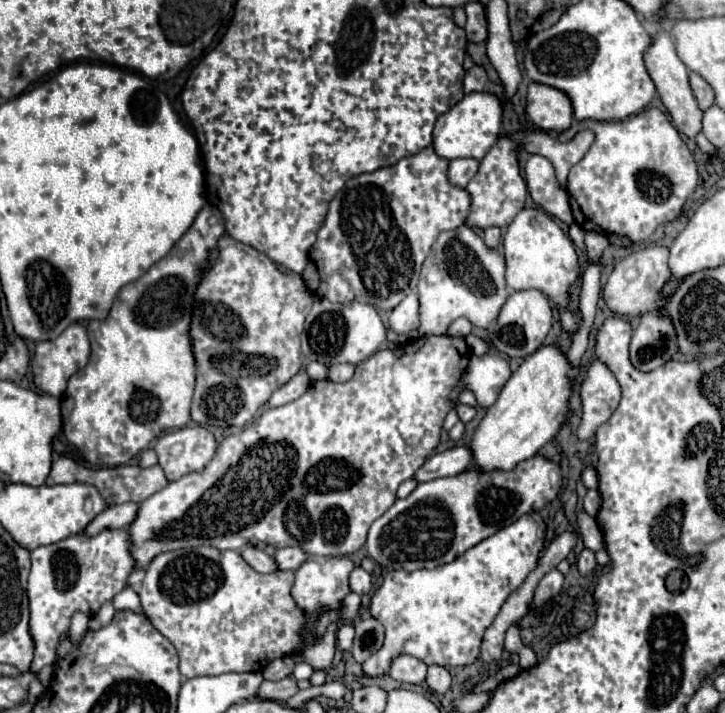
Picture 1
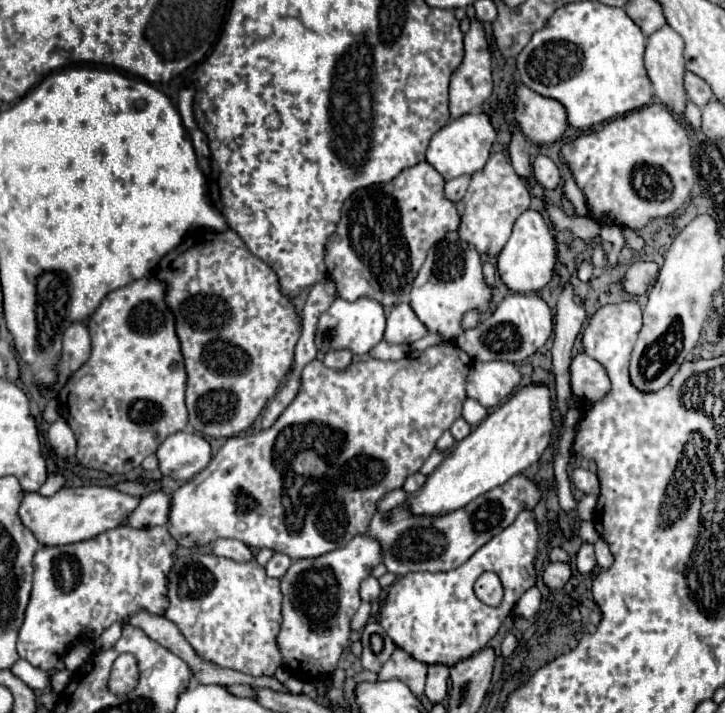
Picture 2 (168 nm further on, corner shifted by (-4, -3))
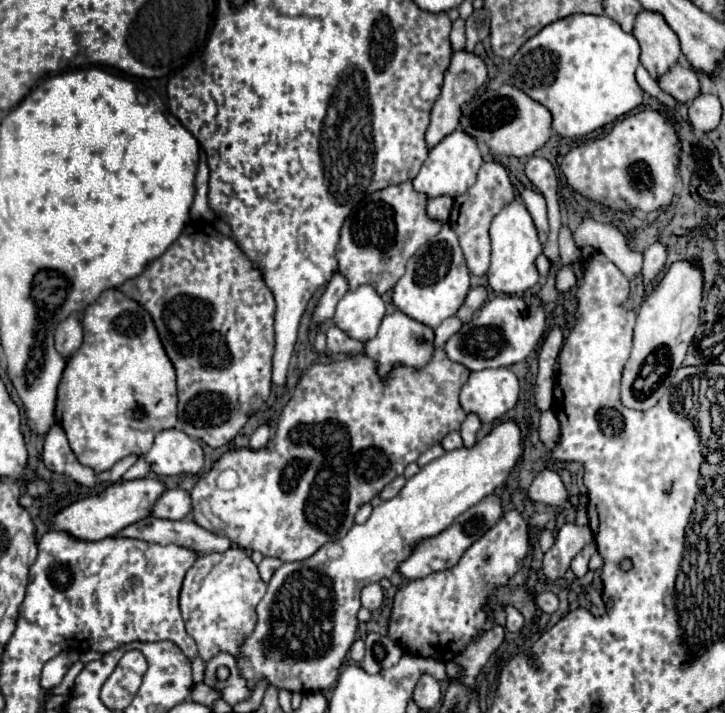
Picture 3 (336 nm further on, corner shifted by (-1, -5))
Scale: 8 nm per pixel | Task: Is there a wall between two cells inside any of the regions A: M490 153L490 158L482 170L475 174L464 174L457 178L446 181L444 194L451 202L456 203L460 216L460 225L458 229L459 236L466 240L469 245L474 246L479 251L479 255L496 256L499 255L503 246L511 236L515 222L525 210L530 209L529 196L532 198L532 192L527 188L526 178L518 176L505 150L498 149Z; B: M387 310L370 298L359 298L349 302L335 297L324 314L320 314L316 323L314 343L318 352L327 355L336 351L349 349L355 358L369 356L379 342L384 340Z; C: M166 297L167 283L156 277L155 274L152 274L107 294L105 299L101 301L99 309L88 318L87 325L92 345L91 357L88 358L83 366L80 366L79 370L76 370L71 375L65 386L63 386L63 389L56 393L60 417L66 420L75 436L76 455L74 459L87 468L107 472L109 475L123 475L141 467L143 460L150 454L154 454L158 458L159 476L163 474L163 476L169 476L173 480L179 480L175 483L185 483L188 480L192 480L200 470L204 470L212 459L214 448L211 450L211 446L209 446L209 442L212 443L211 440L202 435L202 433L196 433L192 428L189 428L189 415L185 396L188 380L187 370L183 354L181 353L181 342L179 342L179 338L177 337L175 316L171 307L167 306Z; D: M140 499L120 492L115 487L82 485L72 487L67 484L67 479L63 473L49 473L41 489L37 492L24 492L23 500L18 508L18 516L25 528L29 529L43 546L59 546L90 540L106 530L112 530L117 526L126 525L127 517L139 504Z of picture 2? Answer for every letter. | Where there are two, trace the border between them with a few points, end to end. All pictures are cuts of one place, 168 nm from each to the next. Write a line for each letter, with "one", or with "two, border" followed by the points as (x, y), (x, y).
A: two, border (472, 175), (463, 195), (455, 202)
B: one
C: two, border (189, 428), (171, 433), (158, 446), (156, 454)
D: two, border (66, 484), (50, 496), (38, 493)

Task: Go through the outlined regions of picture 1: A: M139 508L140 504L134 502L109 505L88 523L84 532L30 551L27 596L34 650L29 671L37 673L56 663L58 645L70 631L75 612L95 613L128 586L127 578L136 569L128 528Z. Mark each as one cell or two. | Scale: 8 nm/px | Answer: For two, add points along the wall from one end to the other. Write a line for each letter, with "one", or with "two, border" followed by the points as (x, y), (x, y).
A: two, border (127, 528), (104, 529), (91, 535), (84, 533)

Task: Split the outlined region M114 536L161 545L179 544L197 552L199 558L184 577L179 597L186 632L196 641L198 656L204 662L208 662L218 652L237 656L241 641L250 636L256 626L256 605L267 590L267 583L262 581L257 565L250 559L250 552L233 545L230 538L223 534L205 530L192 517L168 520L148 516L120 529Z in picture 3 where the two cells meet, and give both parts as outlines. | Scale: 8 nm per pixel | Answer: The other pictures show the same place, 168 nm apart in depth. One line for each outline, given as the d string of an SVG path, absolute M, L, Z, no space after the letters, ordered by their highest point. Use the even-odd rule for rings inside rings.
M148 516L120 529L120 532L114 536L161 545L179 544L184 548L191 548L199 555L210 552L226 552L233 546L230 538L205 530L196 524L192 517L183 518L183 520L168 520L157 516Z
M233 545L226 552L199 555L183 580L179 607L188 635L196 641L198 656L208 662L218 652L237 656L241 641L256 626L256 605L267 590L250 552Z

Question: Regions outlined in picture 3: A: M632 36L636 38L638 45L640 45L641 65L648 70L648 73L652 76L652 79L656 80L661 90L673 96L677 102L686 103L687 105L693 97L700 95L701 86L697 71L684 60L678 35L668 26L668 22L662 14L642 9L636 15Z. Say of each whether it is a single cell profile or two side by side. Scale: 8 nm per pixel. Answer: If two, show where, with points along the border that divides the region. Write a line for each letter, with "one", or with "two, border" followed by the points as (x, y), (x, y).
A: two, border (683, 60), (678, 59), (655, 79)

